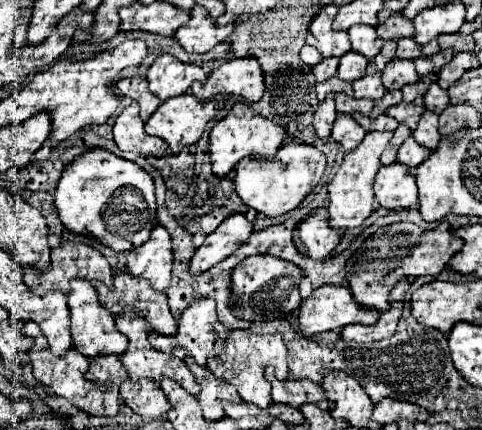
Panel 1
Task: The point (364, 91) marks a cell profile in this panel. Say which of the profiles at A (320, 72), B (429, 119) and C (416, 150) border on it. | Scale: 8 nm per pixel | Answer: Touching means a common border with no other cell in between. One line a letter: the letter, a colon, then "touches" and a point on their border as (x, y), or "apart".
A: apart
B: apart
C: apart

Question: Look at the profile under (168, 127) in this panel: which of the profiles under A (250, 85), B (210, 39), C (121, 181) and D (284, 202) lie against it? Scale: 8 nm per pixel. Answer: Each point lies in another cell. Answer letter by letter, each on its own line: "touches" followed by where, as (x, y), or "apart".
A: touches (199, 98)
B: apart
C: apart
D: apart

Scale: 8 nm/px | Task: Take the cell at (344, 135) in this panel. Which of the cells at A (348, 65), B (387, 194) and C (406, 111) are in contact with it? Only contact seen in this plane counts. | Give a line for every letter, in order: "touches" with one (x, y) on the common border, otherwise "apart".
A: apart
B: apart
C: apart

